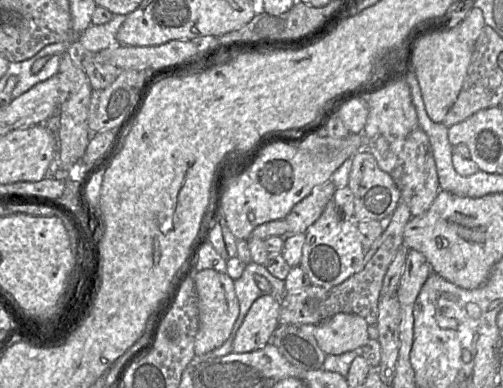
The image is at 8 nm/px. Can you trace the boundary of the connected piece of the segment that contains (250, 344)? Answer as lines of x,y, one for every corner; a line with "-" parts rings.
272,295
257,298
248,310
232,343
234,353
246,353
263,348
279,325
281,299

